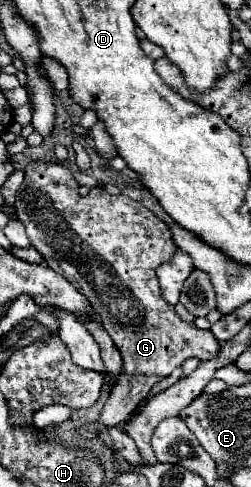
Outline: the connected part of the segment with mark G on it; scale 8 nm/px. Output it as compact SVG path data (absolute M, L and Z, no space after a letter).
M36 161L30 163L24 171L24 183L16 193L16 213L18 221L26 227L26 233L32 241L32 247L44 257L46 265L58 275L66 277L78 293L82 293L98 315L102 327L110 333L114 345L122 355L122 371L116 381L116 387L110 391L110 399L106 401L100 417L88 427L78 427L76 433L80 439L96 439L102 431L110 427L122 427L128 417L138 409L138 405L148 397L150 389L168 377L176 367L180 367L186 359L198 357L200 361L208 361L218 353L220 343L210 331L198 329L194 323L186 323L178 317L174 307L162 299L156 267L176 253L176 245L170 237L170 229L164 221L152 215L142 203L126 197L126 195L108 195L102 187L94 187L88 195L78 193L78 183L70 169L58 163Z

